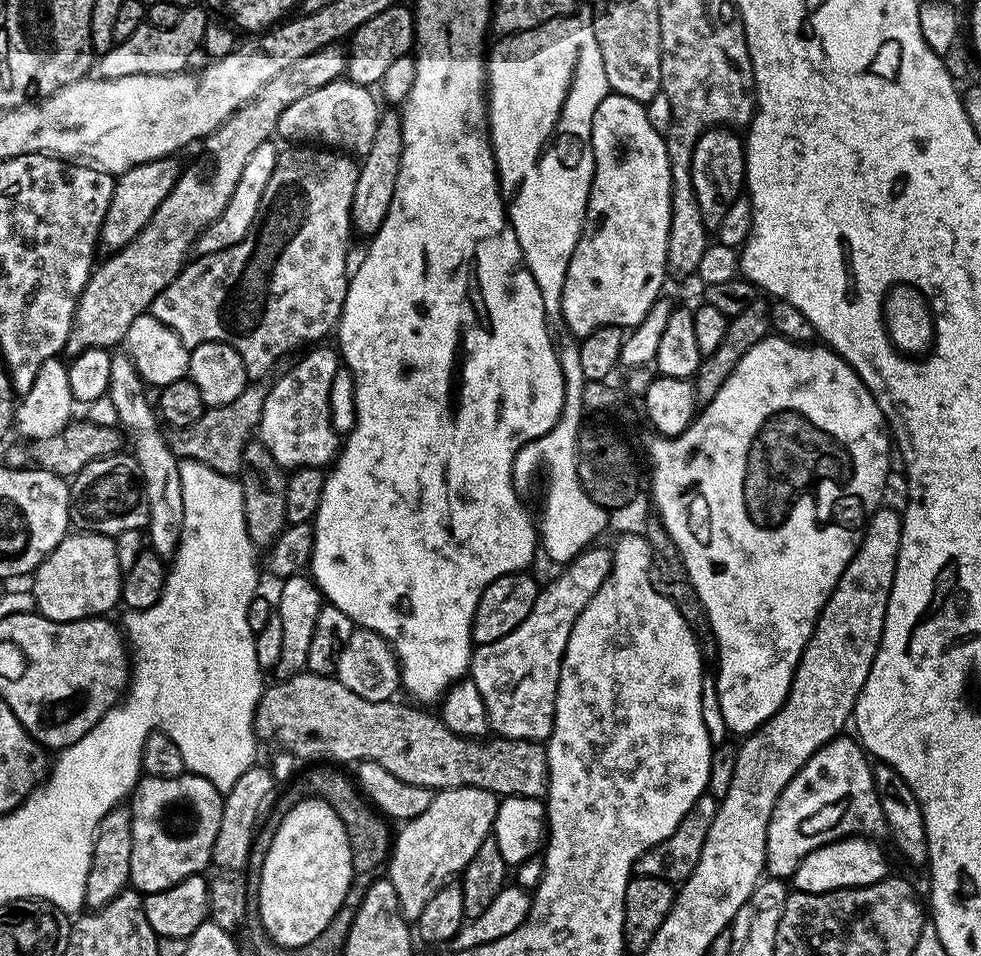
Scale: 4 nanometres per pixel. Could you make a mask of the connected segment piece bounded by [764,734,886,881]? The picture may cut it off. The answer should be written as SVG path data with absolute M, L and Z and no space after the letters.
M841 734L826 742L826 746L819 748L810 762L790 778L786 790L782 790L766 830L764 867L771 879L787 881L798 870L806 854L836 840L848 836L876 838L879 832L885 831L870 757L859 739L849 736Z

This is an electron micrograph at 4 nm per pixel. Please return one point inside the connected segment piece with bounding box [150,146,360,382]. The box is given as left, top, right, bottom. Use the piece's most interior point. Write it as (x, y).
(285, 284)

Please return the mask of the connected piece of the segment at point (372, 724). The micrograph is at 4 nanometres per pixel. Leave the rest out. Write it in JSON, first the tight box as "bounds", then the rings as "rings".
{"bounds":[252,671,548,800],"rings":[[[302,671],[269,683],[260,695],[256,717],[252,727],[256,730],[257,741],[280,743],[288,752],[301,756],[308,762],[340,762],[369,760],[386,766],[394,778],[410,782],[410,786],[422,786],[433,790],[445,788],[485,788],[498,798],[525,796],[540,800],[548,795],[548,749],[539,740],[505,740],[503,738],[469,738],[454,734],[444,725],[439,715],[430,713],[420,706],[396,704],[395,699],[370,702],[358,698],[354,690],[346,690],[335,676],[319,676]]]}

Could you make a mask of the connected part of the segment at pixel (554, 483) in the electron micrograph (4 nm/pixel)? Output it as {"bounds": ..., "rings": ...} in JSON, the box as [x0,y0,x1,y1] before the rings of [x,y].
{"bounds":[516,326,609,566],"rings":[[[560,326],[558,330],[555,329],[554,343],[558,349],[560,369],[564,375],[562,414],[555,426],[546,435],[521,446],[520,451],[516,453],[516,464],[519,471],[521,468],[524,472],[536,472],[543,464],[548,467],[548,489],[544,492],[544,509],[540,512],[540,520],[538,516],[538,540],[542,545],[542,552],[545,552],[556,563],[556,566],[563,566],[595,541],[592,539],[607,526],[609,513],[602,506],[598,506],[598,502],[594,502],[594,498],[590,498],[590,494],[586,494],[586,490],[578,478],[578,470],[576,469],[578,459],[578,440],[576,444],[576,435],[580,432],[580,423],[583,422],[584,416],[586,417],[584,391],[588,385],[588,381],[584,379],[584,375],[582,374],[582,362],[578,359],[580,346],[577,337],[573,336],[567,327],[564,326]]]}

